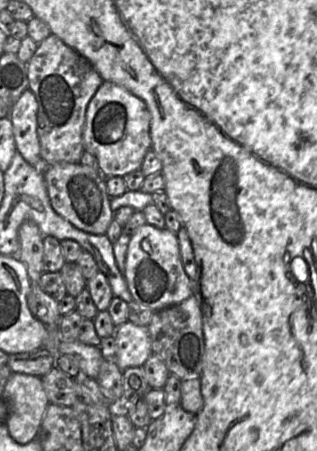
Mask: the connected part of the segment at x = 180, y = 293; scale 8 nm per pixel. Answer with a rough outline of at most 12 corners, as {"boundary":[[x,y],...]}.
{"boundary":[[146,223],[123,274],[152,311],[194,294],[177,236]]}

